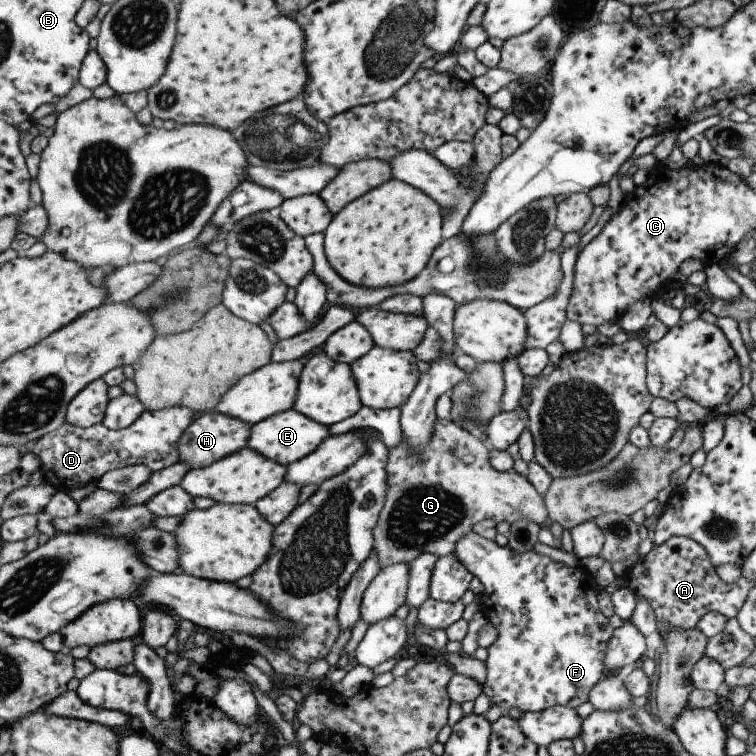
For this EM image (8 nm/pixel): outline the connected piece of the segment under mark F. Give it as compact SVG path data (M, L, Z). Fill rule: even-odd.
M474 530L461 538L456 546L456 551L453 553L460 558L460 561L477 577L484 586L484 592L478 598L480 612L493 623L498 630L499 636L487 648L488 656L485 660L487 665L487 680L484 684L484 694L488 696L492 704L497 705L502 714L507 714L511 708L518 708L522 713L544 711L553 707L571 707L576 709L580 704L588 700L588 692L597 684L598 680L605 673L604 656L607 654L605 646L608 646L607 640L611 638L611 624L607 622L607 618L603 614L599 614L597 608L597 600L595 600L595 582L591 578L591 574L587 574L587 570L581 566L565 568L561 563L556 563L551 558L544 555L539 555L535 551L529 551L525 554L518 555L507 544L499 546L495 540L488 539L480 535Z

